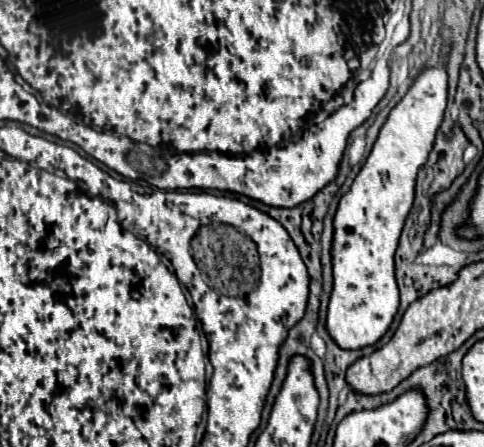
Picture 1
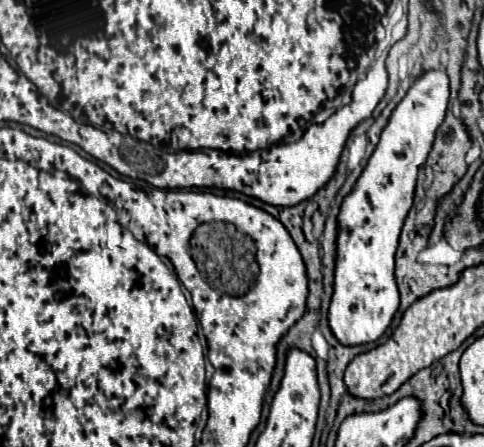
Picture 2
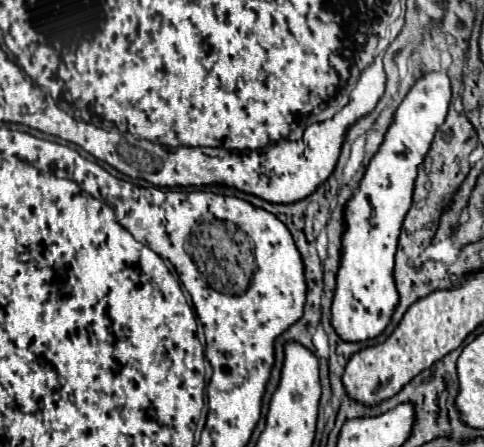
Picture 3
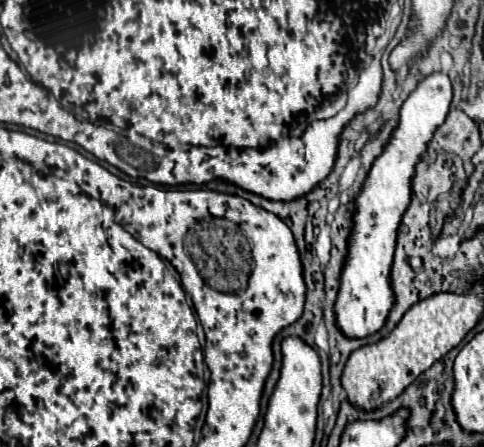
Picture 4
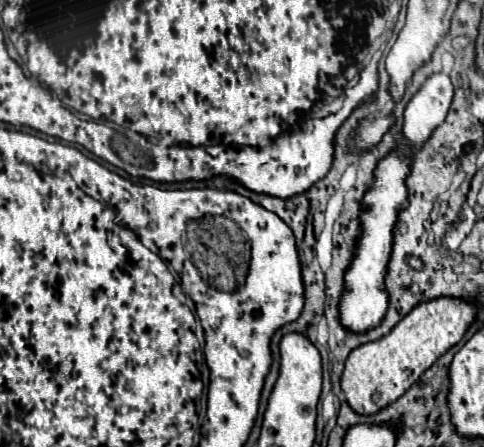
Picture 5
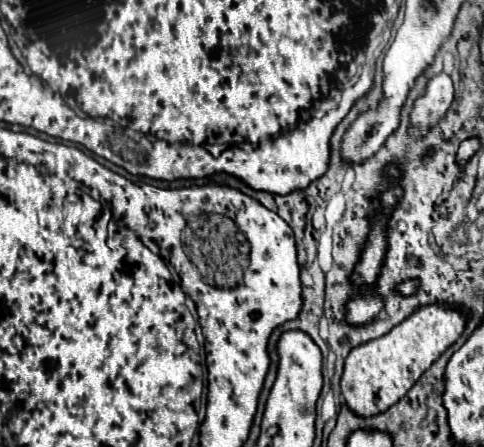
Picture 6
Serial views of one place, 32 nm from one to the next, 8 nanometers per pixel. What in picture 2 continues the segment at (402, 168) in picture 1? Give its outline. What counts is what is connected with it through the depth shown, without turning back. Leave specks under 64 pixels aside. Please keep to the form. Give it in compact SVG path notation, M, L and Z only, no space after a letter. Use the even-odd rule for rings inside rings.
M444 68L428 70L416 78L402 102L394 108L352 192L342 200L336 234L334 294L328 310L330 330L342 346L376 342L398 310L400 298L394 280L394 252L404 218L412 208L418 168L434 144L434 134L446 114L448 96L450 88Z

